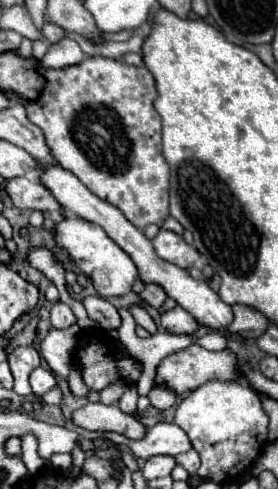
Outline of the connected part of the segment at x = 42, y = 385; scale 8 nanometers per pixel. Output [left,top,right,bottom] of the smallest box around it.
[29,368,57,396]

